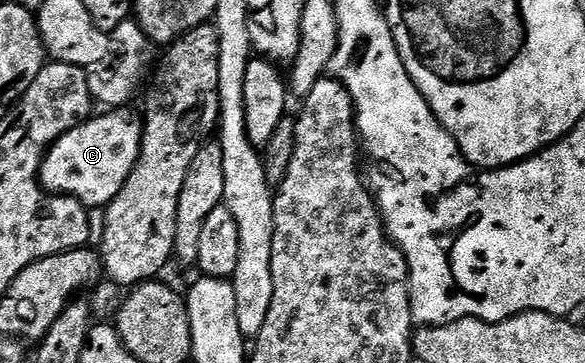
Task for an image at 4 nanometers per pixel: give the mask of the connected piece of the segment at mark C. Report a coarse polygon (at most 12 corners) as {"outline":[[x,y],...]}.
{"outline":[[108,110],[52,143],[49,194],[103,209],[140,157],[139,119]]}

